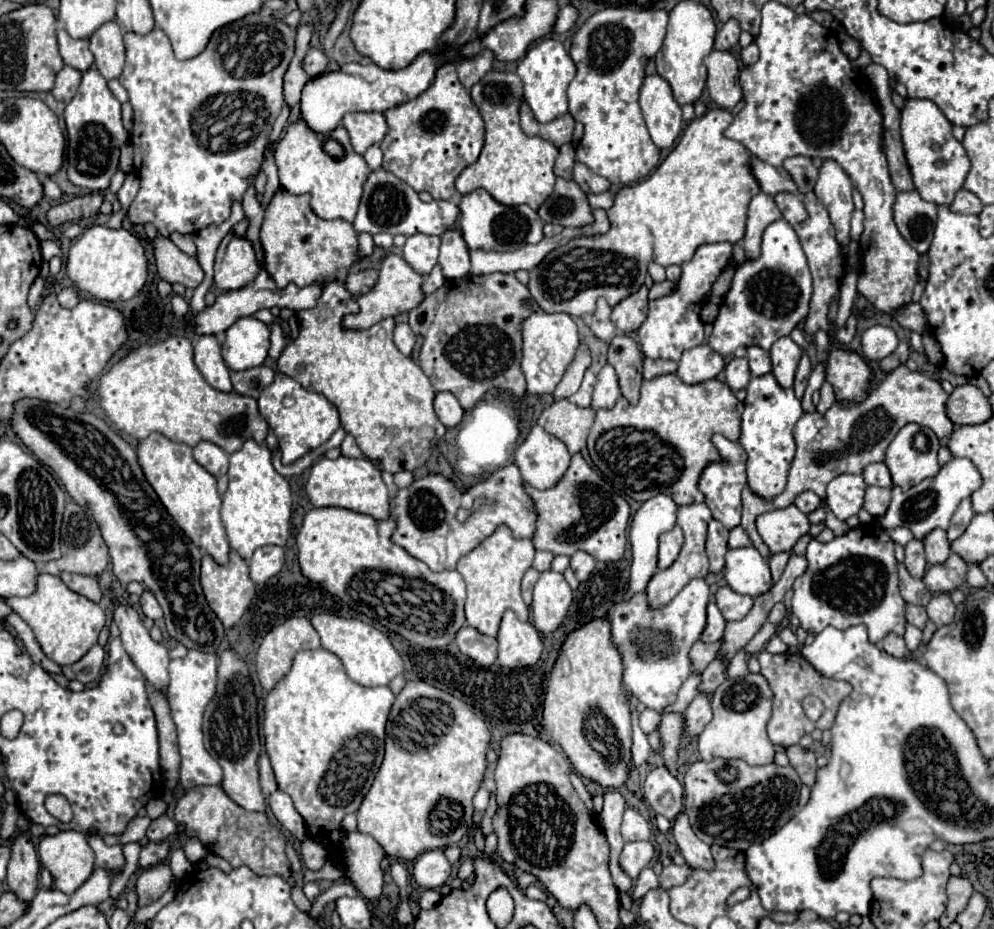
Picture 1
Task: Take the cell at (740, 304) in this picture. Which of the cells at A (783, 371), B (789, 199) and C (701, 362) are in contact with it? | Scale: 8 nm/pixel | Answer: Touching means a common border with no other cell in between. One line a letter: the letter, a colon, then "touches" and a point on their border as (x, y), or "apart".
A: touches (778, 339)
B: touches (789, 223)
C: touches (716, 351)

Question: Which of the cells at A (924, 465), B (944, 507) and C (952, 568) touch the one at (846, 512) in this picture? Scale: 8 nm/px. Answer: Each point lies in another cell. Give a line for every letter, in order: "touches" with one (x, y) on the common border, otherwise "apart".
A: apart
B: apart
C: apart

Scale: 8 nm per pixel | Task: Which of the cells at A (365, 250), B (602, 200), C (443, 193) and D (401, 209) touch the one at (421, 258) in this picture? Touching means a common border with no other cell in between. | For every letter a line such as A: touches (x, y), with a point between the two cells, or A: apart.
A: apart
B: apart
C: apart
D: touches (423, 233)

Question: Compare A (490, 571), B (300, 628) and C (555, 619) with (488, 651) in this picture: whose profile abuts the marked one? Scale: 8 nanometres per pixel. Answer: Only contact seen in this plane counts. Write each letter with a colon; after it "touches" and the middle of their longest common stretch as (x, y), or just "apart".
A: touches (480, 631)
B: apart
C: apart

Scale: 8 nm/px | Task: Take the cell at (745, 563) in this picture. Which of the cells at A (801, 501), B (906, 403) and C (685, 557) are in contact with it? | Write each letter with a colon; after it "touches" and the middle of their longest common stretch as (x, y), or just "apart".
A: apart
B: touches (759, 553)
C: apart

